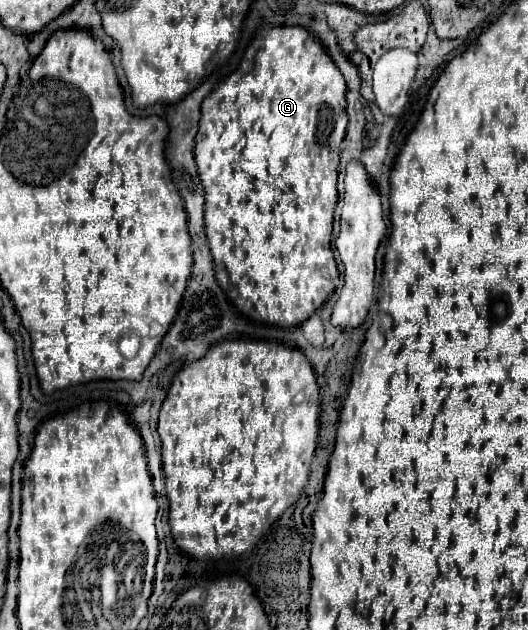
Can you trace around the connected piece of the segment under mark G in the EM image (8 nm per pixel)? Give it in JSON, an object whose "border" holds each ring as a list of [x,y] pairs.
{"border":[[[262,23],[254,39],[250,41],[248,49],[244,51],[244,59],[240,67],[236,69],[236,73],[228,75],[202,101],[202,117],[200,117],[200,127],[196,135],[194,155],[196,155],[200,179],[206,189],[206,209],[204,209],[206,235],[208,235],[210,251],[214,257],[216,277],[218,277],[220,287],[228,293],[234,305],[250,319],[280,325],[280,327],[300,325],[318,307],[322,307],[328,293],[336,289],[339,272],[330,241],[332,241],[332,219],[334,219],[334,209],[338,201],[336,181],[338,181],[338,165],[340,165],[340,145],[346,135],[346,123],[348,123],[344,89],[346,89],[346,83],[342,79],[342,73],[338,71],[338,67],[334,67],[334,61],[330,59],[330,55],[326,55],[326,49],[322,47],[322,43],[318,43],[304,27],[266,27]]]}

